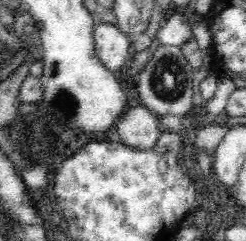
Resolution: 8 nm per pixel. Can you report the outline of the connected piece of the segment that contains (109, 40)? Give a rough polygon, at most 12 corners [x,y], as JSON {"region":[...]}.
{"region":[[112,24],[94,26],[95,52],[119,75],[130,39]]}

